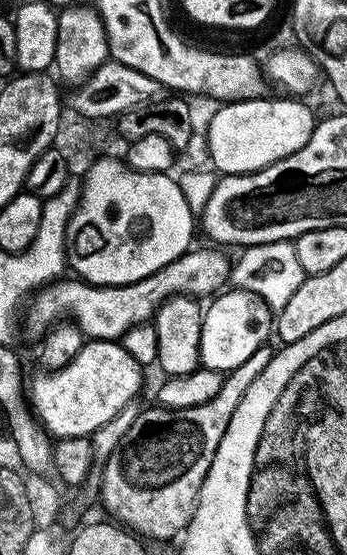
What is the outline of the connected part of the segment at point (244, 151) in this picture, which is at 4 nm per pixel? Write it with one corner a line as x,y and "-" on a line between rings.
295,97
271,98
240,99
216,106
219,108
212,113
207,127
207,151
216,172
248,175
297,153
297,149
309,141
317,115
303,104
306,102

